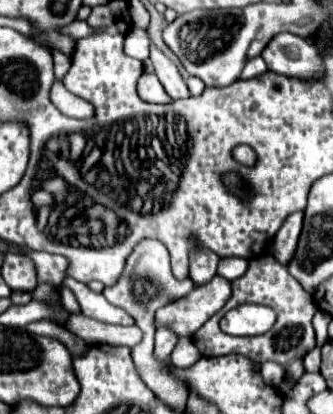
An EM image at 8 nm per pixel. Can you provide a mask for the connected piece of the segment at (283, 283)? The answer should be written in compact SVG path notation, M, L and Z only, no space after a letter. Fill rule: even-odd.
M262 254L262 258L252 258L246 274L242 278L236 278L232 282L232 296L226 302L222 310L218 310L194 336L196 348L202 352L202 356L226 356L226 354L240 354L250 358L256 364L262 362L276 362L284 368L284 380L278 386L280 394L286 394L292 390L292 386L298 382L298 378L304 374L302 358L316 346L314 342L314 328L312 328L312 316L316 314L316 302L312 294L308 294L290 274L288 270L274 260L270 254ZM240 304L264 304L276 312L276 322L272 330L268 330L262 336L230 336L224 334L218 328L220 318L240 306Z

